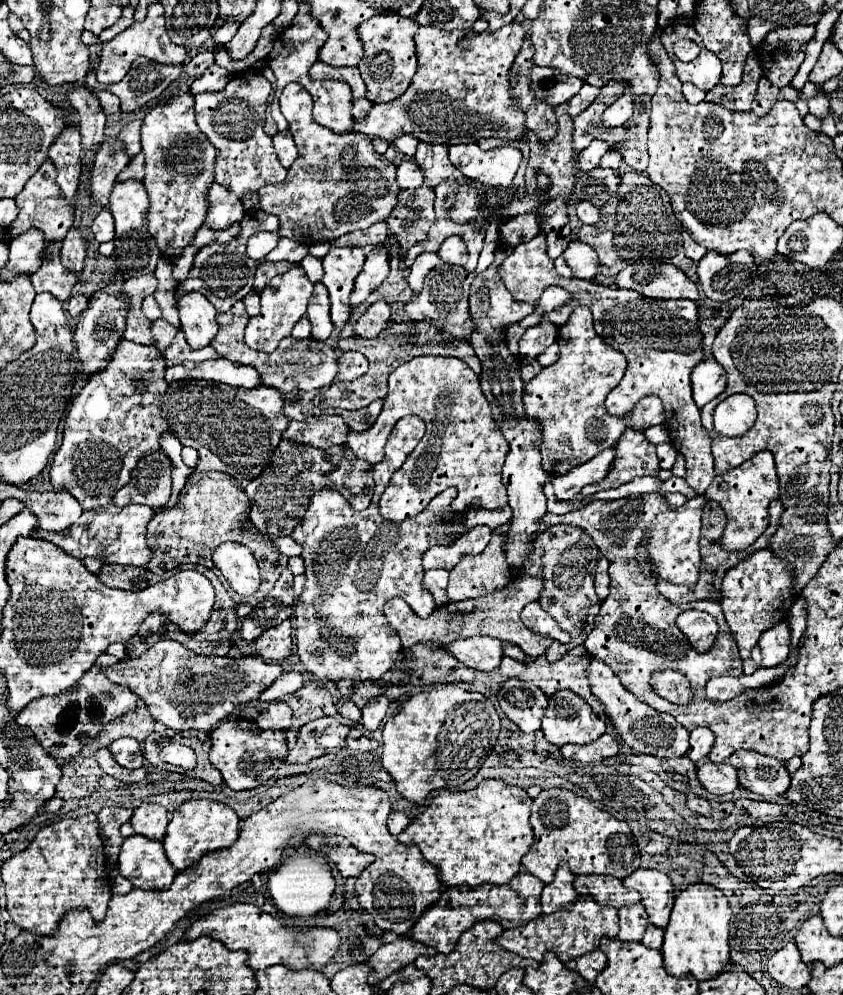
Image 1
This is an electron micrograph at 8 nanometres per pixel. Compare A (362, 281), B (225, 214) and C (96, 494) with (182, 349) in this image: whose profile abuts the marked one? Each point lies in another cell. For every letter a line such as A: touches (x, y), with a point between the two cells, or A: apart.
A: apart
B: apart
C: touches (164, 358)

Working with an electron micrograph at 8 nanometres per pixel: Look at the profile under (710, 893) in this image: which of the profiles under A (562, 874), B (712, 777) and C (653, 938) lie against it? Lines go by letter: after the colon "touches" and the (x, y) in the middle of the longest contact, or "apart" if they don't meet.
A: apart
B: apart
C: touches (663, 938)

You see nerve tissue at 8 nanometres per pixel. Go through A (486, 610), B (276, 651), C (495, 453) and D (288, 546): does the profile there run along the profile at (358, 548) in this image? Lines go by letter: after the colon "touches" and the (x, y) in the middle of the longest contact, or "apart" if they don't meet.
A: touches (410, 607)
B: touches (293, 633)
C: touches (402, 465)
D: touches (298, 543)

